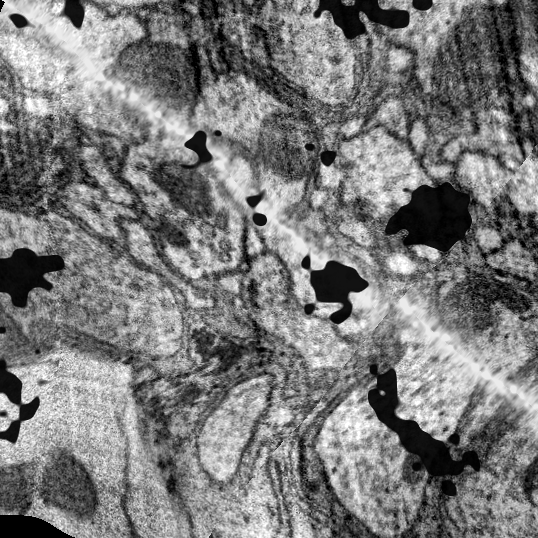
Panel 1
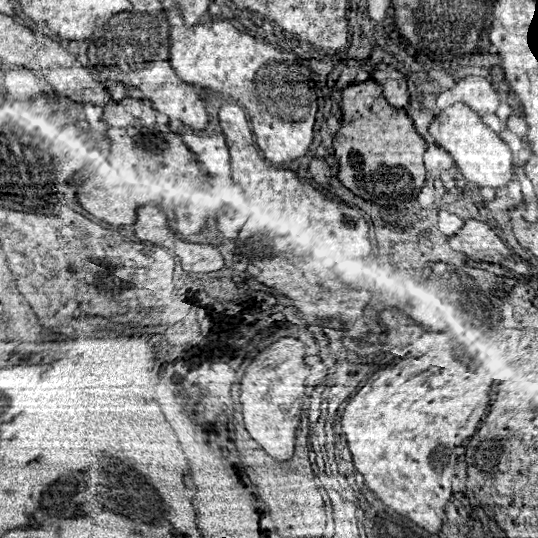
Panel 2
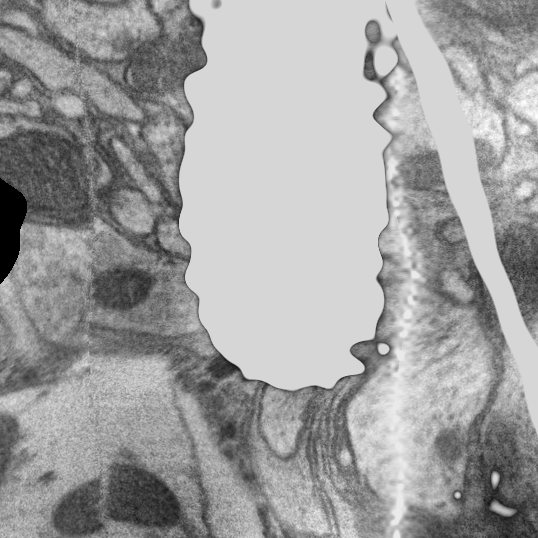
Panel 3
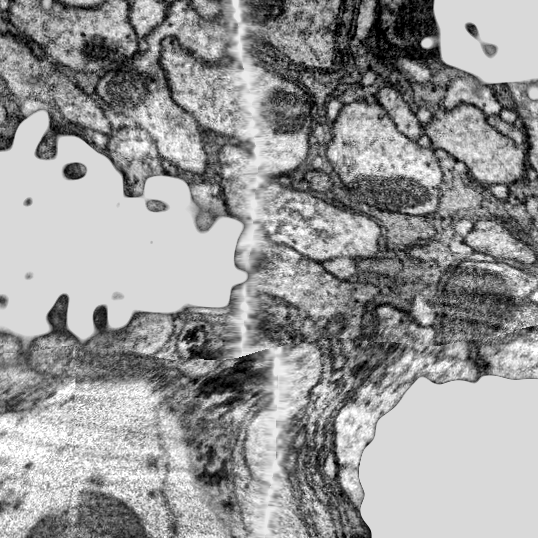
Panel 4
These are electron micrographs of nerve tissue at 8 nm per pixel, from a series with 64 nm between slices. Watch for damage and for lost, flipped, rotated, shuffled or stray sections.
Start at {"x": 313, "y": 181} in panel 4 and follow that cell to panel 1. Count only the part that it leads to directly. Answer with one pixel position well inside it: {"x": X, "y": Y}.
{"x": 316, "y": 221}

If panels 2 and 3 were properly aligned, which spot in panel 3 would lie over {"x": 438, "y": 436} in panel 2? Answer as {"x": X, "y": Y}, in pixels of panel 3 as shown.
{"x": 449, "y": 412}

